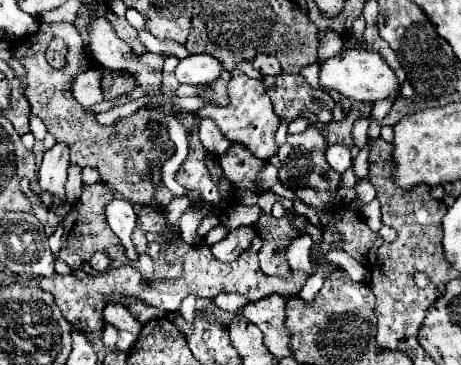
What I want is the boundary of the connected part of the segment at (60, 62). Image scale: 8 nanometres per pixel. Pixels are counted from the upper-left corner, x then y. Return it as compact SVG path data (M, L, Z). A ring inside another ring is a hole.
M55 38L49 42L45 56L51 67L61 69L61 67L64 67L67 63L67 53L67 45L62 40Z

